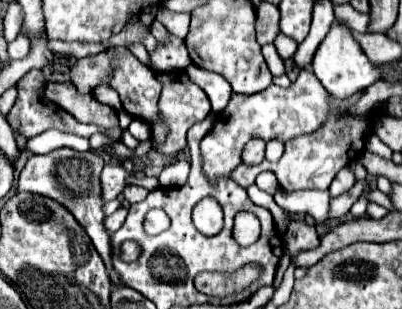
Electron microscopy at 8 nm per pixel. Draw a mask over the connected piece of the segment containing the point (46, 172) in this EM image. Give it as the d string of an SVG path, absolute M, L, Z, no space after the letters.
M59 148L49 154L33 154L19 174L17 192L41 194L63 204L89 234L93 246L97 248L99 256L107 266L113 286L123 286L123 282L119 280L119 276L115 276L115 270L111 268L111 234L103 226L105 214L103 214L101 180L99 180L101 170L103 170L103 158L97 152L77 152L71 148Z

